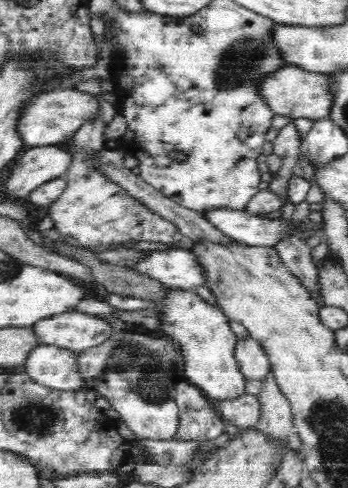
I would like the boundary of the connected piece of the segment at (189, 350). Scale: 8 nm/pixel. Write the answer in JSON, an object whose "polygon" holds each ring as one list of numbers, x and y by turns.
{"polygon":[[177,290,162,301,165,322,160,332,169,333,179,341,184,353,184,379,203,389,216,402,237,400,247,394,247,377,241,372,236,358,237,336,231,330,229,318,221,308,217,310,205,304,195,294]]}

